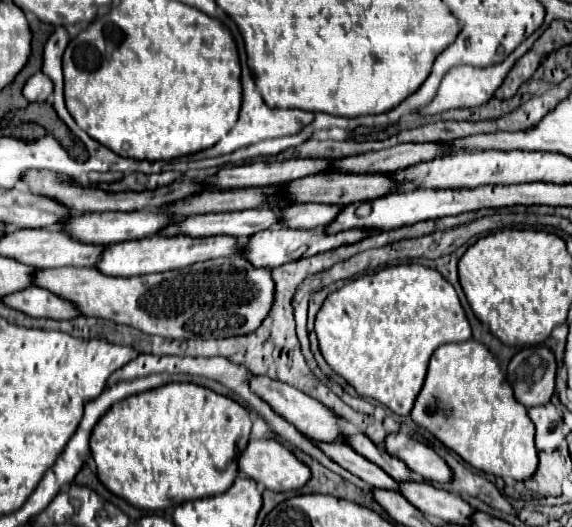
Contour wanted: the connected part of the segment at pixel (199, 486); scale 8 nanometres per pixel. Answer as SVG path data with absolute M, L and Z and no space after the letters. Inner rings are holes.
M167 383L163 387L145 391L145 393L137 393L131 397L125 397L123 401L119 401L117 405L113 405L97 423L97 427L93 429L91 435L91 457L97 463L97 475L99 479L105 483L105 487L109 491L113 491L115 495L127 499L131 505L139 507L139 509L147 509L147 511L159 511L159 509L167 509L175 503L185 503L185 501L193 501L193 499L203 499L203 497L211 497L217 493L223 493L225 489L229 489L233 485L233 481L237 479L239 467L237 467L237 457L241 453L241 447L245 445L243 441L249 441L249 433L251 433L251 417L249 411L239 405L237 401L219 395L203 385L195 385L195 383Z

